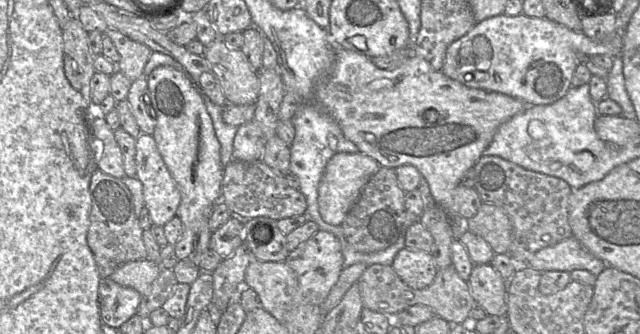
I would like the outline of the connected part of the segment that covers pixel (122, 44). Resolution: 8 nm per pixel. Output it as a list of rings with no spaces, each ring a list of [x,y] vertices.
[[[108,28],[104,35],[112,40],[120,55],[119,62],[113,63],[114,73],[120,71],[131,81],[139,79],[153,51],[114,29]]]

